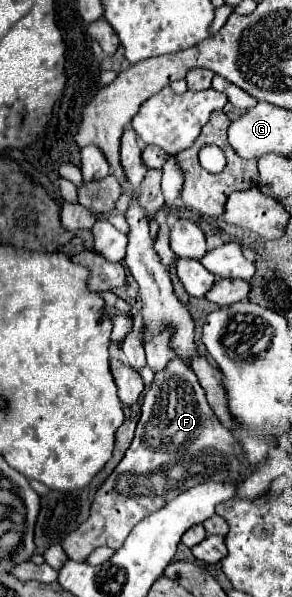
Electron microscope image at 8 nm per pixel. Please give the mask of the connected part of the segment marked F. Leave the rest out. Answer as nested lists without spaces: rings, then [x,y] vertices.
[[[173,359],[161,373],[155,375],[155,381],[151,383],[143,407],[141,407],[141,417],[135,429],[135,439],[131,447],[127,449],[125,457],[121,463],[115,467],[115,471],[105,479],[105,483],[97,489],[95,501],[91,505],[91,515],[85,523],[81,523],[75,531],[71,531],[63,539],[63,549],[69,559],[85,563],[87,557],[95,547],[107,545],[111,549],[119,549],[131,529],[143,521],[147,515],[159,511],[165,507],[171,499],[175,499],[179,493],[185,489],[191,489],[199,483],[215,481],[215,483],[243,483],[247,477],[251,477],[257,471],[255,465],[251,465],[245,459],[245,453],[235,439],[235,435],[221,425],[217,415],[207,403],[205,391],[199,385],[197,375],[193,373],[191,367],[187,367],[183,361]]]

